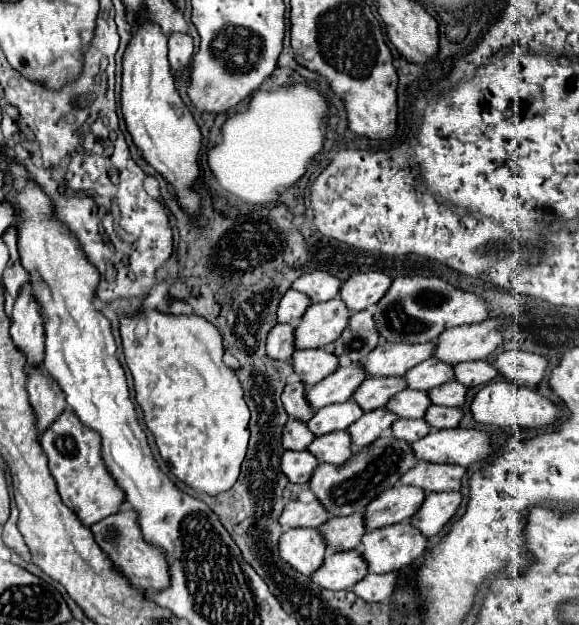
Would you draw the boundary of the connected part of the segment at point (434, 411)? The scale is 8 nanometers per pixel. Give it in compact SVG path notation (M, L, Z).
M429 406L425 412L425 422L435 428L435 430L445 430L445 428L455 428L461 420L463 412L461 408L449 408L449 406Z

